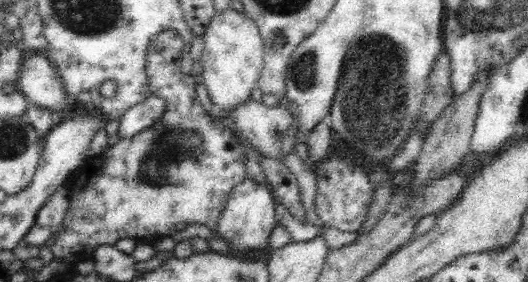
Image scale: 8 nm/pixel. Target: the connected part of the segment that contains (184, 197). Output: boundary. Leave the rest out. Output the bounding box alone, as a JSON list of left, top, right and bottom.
[50,30,248,265]

